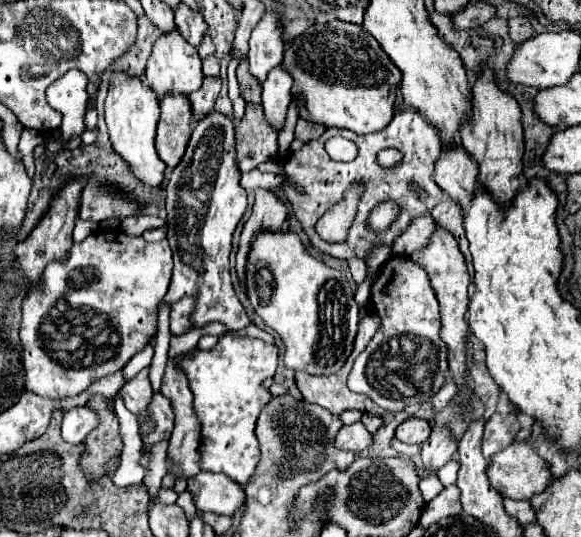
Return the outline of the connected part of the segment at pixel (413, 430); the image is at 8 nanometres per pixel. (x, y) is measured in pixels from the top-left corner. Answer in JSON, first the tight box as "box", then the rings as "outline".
{"box":[395,417,431,445],"outline":[[[409,417],[407,421],[403,421],[397,431],[395,431],[395,437],[403,443],[409,443],[409,445],[421,445],[427,441],[427,435],[431,433],[431,423],[425,421],[425,419],[419,419],[419,417]]]}

